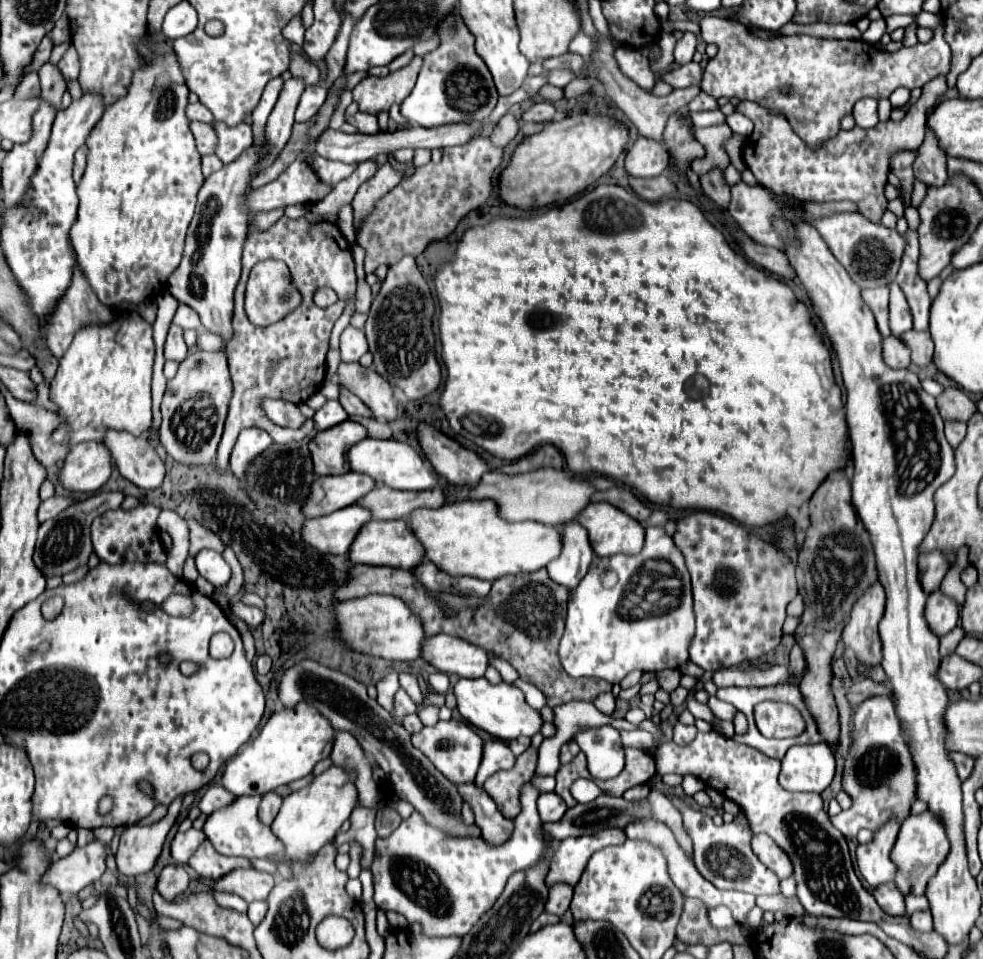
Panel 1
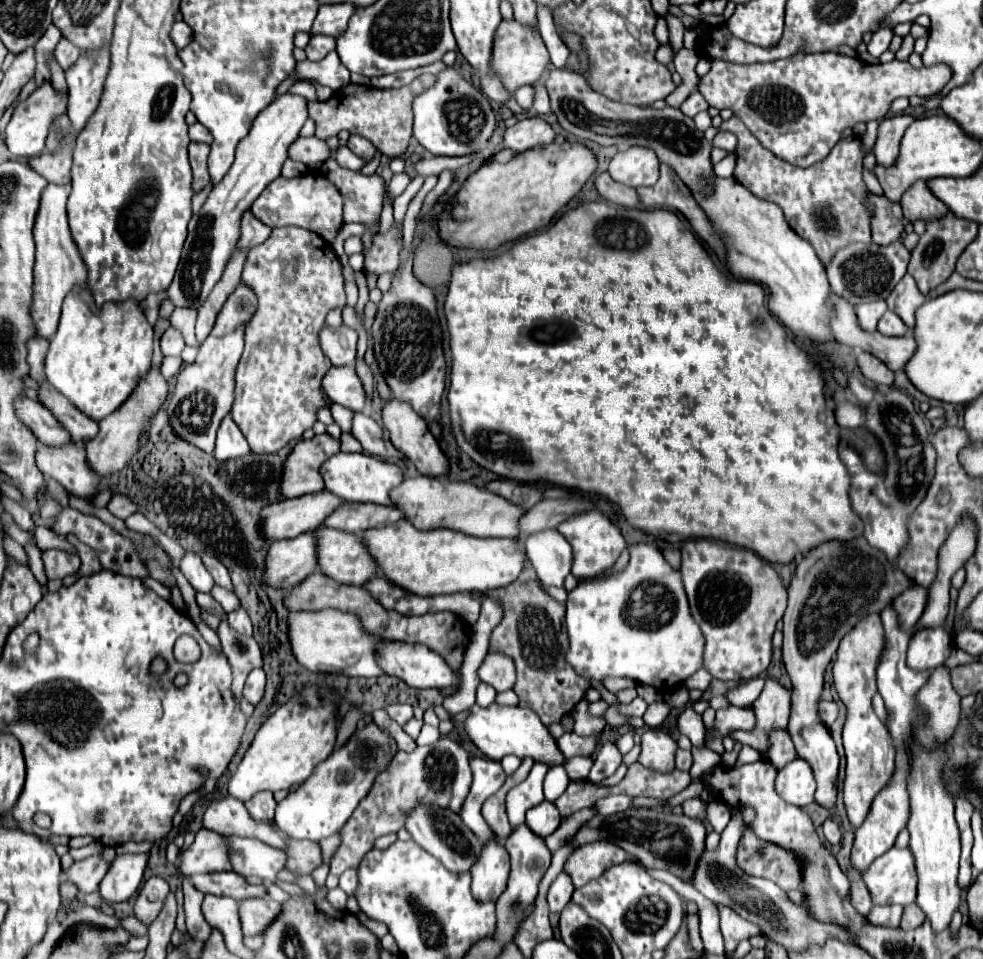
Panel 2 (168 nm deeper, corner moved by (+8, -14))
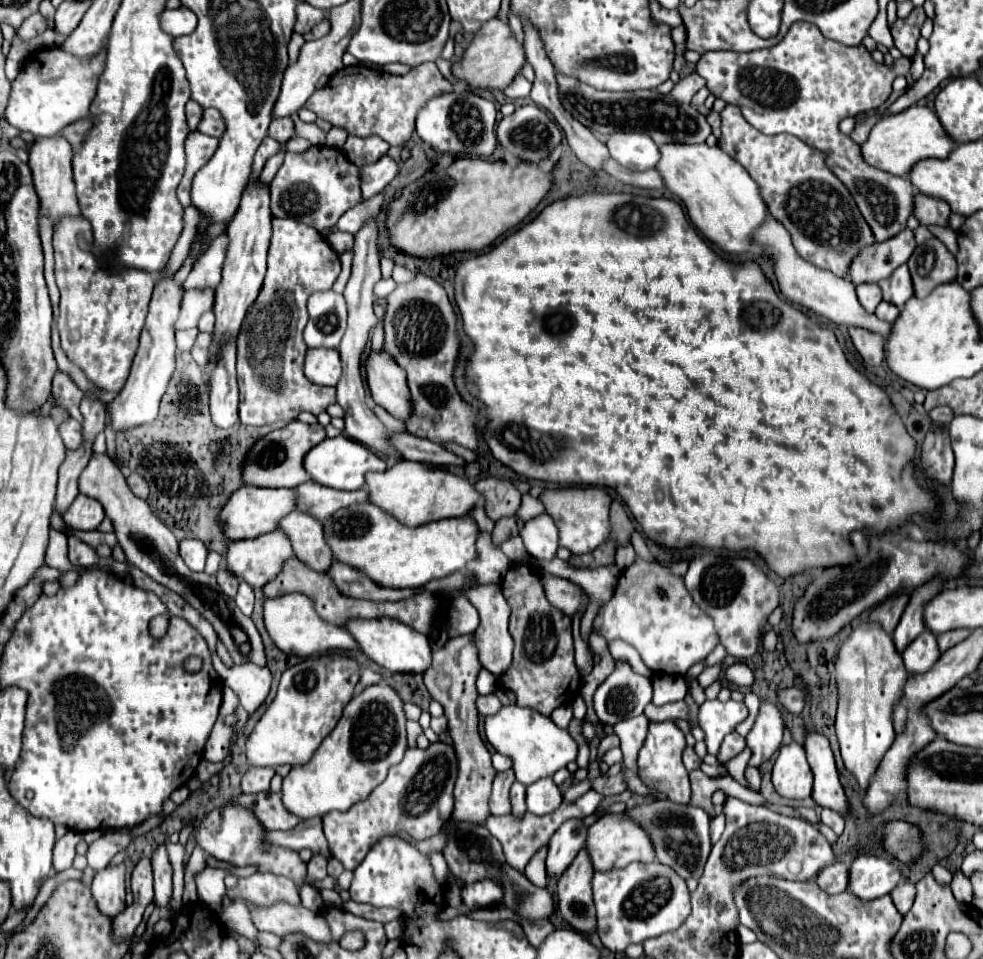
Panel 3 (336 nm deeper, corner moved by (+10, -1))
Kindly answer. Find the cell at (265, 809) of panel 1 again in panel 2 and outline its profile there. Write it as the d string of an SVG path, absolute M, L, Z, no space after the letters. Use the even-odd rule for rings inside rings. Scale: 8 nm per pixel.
M258 792L252 800L246 802L246 810L250 812L250 816L256 822L272 820L274 818L274 810L276 810L276 800L274 800L272 792Z

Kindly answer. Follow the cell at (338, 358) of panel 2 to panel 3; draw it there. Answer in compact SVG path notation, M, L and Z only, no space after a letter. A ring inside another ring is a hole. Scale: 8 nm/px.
M320 291L308 299L308 325L304 341L308 347L338 347L346 331L346 301L342 293Z

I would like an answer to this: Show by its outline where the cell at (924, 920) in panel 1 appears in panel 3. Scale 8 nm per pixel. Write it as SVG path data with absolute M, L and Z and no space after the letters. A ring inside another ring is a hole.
M900 883L898 887L894 887L894 891L890 891L890 897L896 905L896 909L906 915L914 903L914 897L916 897L916 887L912 883Z

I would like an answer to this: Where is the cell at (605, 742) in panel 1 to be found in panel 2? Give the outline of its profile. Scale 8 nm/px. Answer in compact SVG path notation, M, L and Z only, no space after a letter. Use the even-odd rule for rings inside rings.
M606 742L602 746L598 746L596 754L594 754L594 766L588 774L588 782L592 784L600 784L604 778L612 776L616 772L616 768L622 762L622 754L618 752L616 744Z

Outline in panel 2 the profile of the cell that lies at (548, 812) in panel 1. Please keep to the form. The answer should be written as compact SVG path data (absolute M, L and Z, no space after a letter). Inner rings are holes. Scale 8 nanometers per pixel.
M546 800L542 804L538 804L536 808L530 808L526 812L526 824L528 824L528 828L534 834L542 836L542 838L554 834L556 828L560 826L560 822L562 822L560 812L556 810L556 806L552 802L546 802Z

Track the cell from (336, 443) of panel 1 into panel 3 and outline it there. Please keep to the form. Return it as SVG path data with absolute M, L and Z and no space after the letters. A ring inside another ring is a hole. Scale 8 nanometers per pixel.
M292 421L286 427L268 433L266 437L258 439L258 443L254 443L254 447L250 449L250 455L246 455L242 481L246 485L256 487L290 487L290 489L310 481L310 475L306 475L302 459L314 445L318 445L324 439L326 433L322 425L306 425L300 421Z

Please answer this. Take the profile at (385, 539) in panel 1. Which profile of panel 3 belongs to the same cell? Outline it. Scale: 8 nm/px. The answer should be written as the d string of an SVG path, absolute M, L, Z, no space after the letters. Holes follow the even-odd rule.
M292 511L278 527L290 535L294 557L302 559L306 567L324 573L332 565L334 557L324 541L324 529L318 519L302 511Z

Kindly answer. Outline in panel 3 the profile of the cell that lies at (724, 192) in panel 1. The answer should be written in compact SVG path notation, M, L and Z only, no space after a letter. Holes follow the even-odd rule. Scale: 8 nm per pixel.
M558 75L560 101L566 111L572 113L582 125L598 133L618 133L618 131L640 131L654 139L654 143L702 143L710 135L710 125L704 115L700 115L692 105L684 105L672 99L672 95L662 95L656 89L634 91L634 93L612 93L612 91L578 91L578 81L574 77Z

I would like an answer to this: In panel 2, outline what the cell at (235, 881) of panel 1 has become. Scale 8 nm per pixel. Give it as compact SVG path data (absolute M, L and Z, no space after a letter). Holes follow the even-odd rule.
M252 898L252 900L242 900L238 904L238 914L242 922L242 932L246 936L252 934L262 934L264 928L276 918L280 912L280 904L270 900L270 898Z

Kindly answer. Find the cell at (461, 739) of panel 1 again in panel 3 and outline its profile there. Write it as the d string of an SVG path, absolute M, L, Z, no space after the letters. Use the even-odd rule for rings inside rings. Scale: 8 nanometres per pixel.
M432 743L426 751L408 749L404 759L394 765L384 783L380 783L366 801L356 803L348 811L330 811L322 817L325 837L332 857L346 869L358 867L370 847L382 837L408 833L412 839L422 841L436 835L452 813L452 789L458 775L458 761L454 747L448 743Z

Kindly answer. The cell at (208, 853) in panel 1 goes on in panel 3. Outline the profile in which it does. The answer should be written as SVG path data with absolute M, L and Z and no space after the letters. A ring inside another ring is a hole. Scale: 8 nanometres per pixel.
M254 873L250 877L238 879L238 885L230 891L228 897L240 897L256 903L258 907L270 907L280 901L300 905L298 887L294 881L272 873Z

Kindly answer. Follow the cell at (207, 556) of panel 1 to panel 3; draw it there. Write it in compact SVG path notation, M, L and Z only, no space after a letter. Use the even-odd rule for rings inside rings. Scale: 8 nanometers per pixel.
M182 539L182 541L180 541L180 555L182 555L184 563L186 563L192 571L204 571L206 553L208 553L208 549L206 549L204 543L198 541L198 539Z

